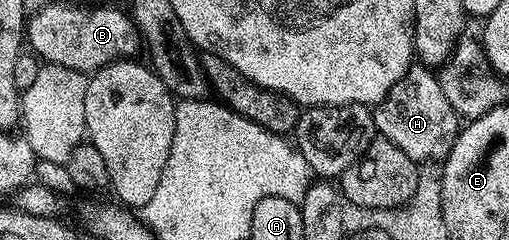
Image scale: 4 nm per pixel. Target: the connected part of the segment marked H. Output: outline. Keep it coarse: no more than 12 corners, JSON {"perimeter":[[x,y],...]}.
{"perimeter":[[411,66],[377,104],[376,132],[416,161],[461,130],[438,74]]}

